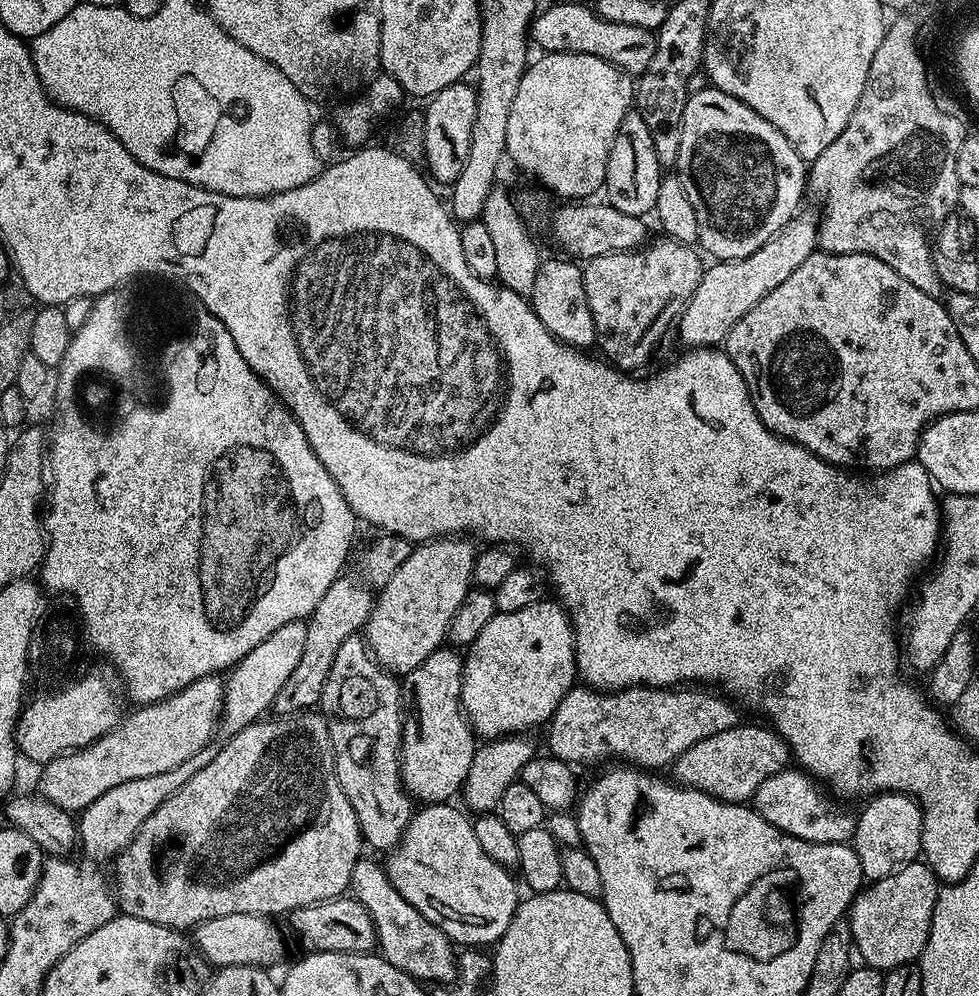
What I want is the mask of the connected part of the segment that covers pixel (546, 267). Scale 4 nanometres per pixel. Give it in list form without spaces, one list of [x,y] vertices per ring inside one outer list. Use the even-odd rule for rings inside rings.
[[[545,259],[538,270],[538,278],[534,278],[534,286],[530,293],[530,303],[534,314],[538,314],[538,322],[554,334],[563,344],[572,348],[588,350],[597,343],[594,314],[590,314],[590,302],[586,302],[586,286],[584,285],[584,269],[575,259]]]

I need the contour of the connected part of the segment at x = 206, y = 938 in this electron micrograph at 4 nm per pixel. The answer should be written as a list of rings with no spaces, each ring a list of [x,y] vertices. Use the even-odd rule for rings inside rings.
[[[226,914],[222,918],[210,918],[194,929],[196,951],[209,965],[216,964],[212,966],[217,969],[235,964],[276,964],[284,956],[284,936],[276,924],[279,923],[275,919],[258,914]]]

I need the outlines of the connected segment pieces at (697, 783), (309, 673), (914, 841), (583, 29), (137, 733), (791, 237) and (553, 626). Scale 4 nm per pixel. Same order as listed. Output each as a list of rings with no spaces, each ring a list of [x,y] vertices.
[[[738,722],[730,730],[722,730],[718,734],[710,734],[710,738],[702,742],[694,742],[694,746],[690,746],[690,750],[671,765],[675,783],[710,794],[727,804],[751,801],[754,790],[758,790],[770,774],[778,774],[790,764],[787,742],[771,727],[760,724]]]
[[[348,574],[339,576],[330,586],[330,590],[322,594],[322,602],[318,602],[318,606],[308,617],[306,646],[302,650],[302,658],[298,661],[298,667],[290,673],[286,686],[278,690],[278,698],[274,698],[271,711],[275,715],[291,716],[293,712],[312,710],[319,705],[322,686],[326,686],[326,678],[330,674],[330,666],[334,664],[334,654],[338,652],[338,646],[342,646],[348,636],[357,635],[372,613],[373,593],[359,579],[356,580],[351,580]]]
[[[903,792],[877,793],[865,804],[864,810],[857,815],[852,845],[862,862],[865,879],[881,880],[921,855],[923,808],[915,797]]]
[[[552,4],[541,11],[532,21],[530,40],[540,47],[541,53],[573,52],[574,54],[590,54],[594,58],[602,58],[615,68],[627,72],[636,78],[650,66],[650,58],[654,58],[656,49],[655,35],[642,26],[622,26],[618,22],[608,22],[591,7],[584,4]]]
[[[219,675],[204,676],[156,704],[133,707],[133,712],[129,716],[127,713],[120,723],[102,734],[102,738],[43,765],[39,769],[39,795],[68,812],[79,814],[94,798],[102,798],[106,790],[114,790],[114,786],[122,786],[122,782],[150,778],[150,774],[166,774],[166,770],[182,766],[182,762],[213,743],[212,735],[216,728],[218,732],[218,721],[224,710],[224,686],[225,681]]]
[[[803,212],[793,216],[786,226],[782,226],[782,230],[762,242],[754,254],[737,260],[721,260],[713,263],[713,268],[705,267],[698,290],[694,290],[688,305],[678,317],[680,340],[685,344],[685,349],[723,345],[734,325],[750,310],[754,310],[754,306],[758,306],[758,302],[762,302],[770,290],[782,286],[782,282],[786,282],[786,278],[790,278],[790,274],[794,274],[794,270],[798,270],[798,266],[802,266],[802,262],[817,251],[817,217]]]
[[[545,598],[523,610],[497,612],[494,618],[490,618],[490,622],[486,622],[482,634],[478,634],[478,638],[467,649],[463,662],[460,706],[473,733],[485,741],[528,734],[533,731],[531,728],[536,728],[539,724],[540,727],[547,725],[554,710],[558,710],[558,702],[562,702],[565,694],[577,683],[576,633],[563,604],[555,599]]]

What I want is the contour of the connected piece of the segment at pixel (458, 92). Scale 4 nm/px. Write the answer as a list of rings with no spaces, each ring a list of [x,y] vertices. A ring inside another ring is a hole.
[[[468,82],[451,84],[446,86],[446,90],[431,97],[427,104],[428,109],[424,112],[424,124],[422,123],[422,160],[423,163],[428,163],[433,176],[431,179],[437,185],[450,186],[458,178],[458,174],[462,174],[462,166],[466,166],[466,154],[470,154],[470,130],[474,126],[476,113],[476,90]]]

